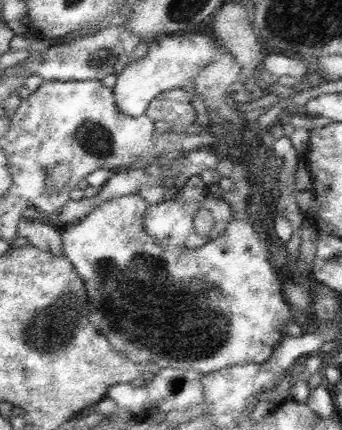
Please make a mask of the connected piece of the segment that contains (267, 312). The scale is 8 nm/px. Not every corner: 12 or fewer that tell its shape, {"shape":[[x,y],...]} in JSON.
{"shape":[[137,194],[62,233],[139,364],[267,361],[292,322],[265,234],[162,247]]}

